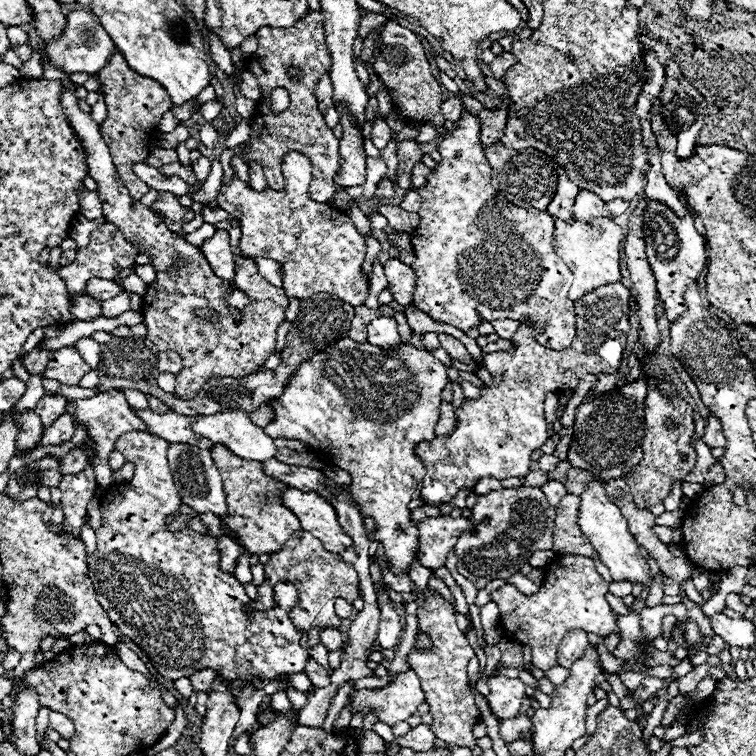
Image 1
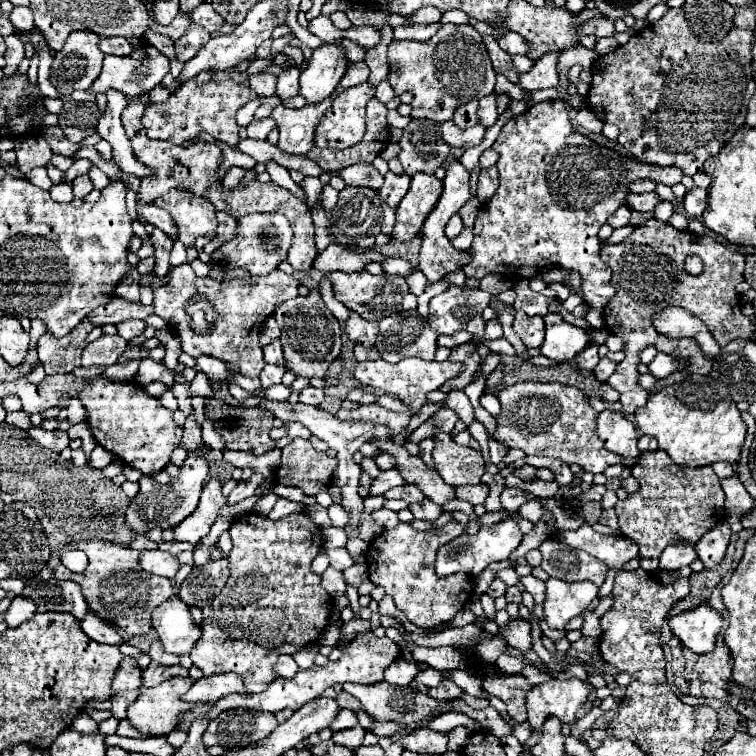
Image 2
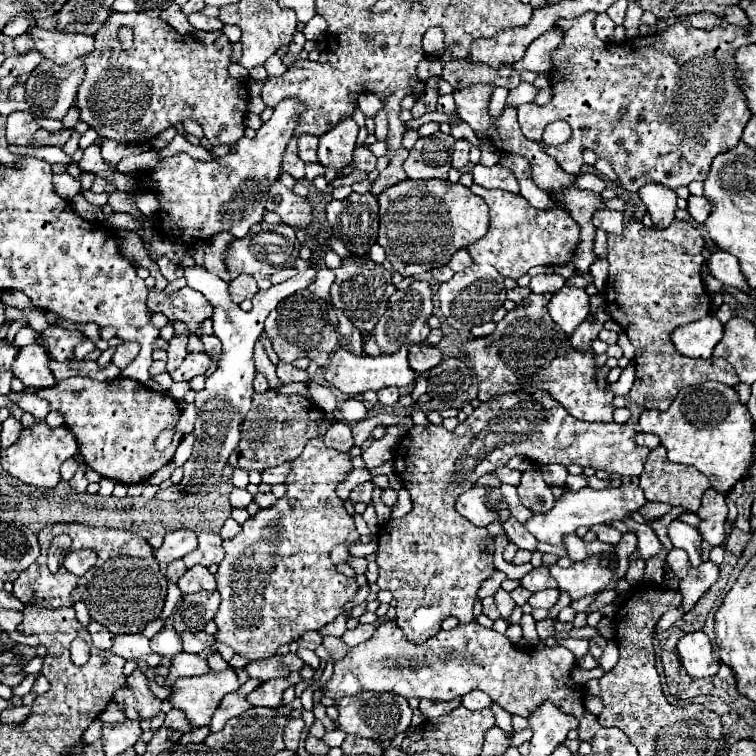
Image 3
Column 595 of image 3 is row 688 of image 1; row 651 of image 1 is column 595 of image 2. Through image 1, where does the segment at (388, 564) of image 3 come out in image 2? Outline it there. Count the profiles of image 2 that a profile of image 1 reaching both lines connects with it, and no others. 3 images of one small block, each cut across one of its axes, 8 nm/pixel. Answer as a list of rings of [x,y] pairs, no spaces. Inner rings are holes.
[[[518,382],[496,392],[502,404],[494,438],[508,448],[522,448],[526,454],[558,458],[564,464],[578,464],[586,472],[604,472],[612,464],[624,464],[622,458],[604,450],[596,436],[596,410],[588,404],[582,390],[566,384]]]

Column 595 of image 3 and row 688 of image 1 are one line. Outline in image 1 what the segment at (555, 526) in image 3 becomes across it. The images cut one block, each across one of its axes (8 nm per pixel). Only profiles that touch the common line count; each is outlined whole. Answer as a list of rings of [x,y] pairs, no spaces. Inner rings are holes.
[[[490,676],[488,678],[490,696],[488,704],[496,718],[512,718],[518,714],[522,700],[526,698],[524,688],[526,684],[520,678],[508,676]]]

